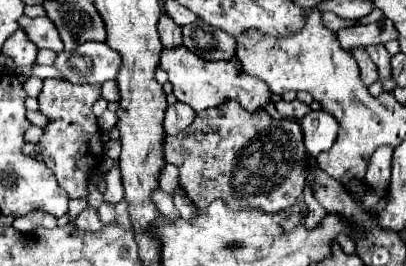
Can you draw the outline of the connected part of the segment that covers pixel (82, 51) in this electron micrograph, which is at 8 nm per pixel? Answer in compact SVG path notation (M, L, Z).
M88 41L74 51L62 51L54 67L70 83L104 83L116 79L120 71L120 55L106 43Z

